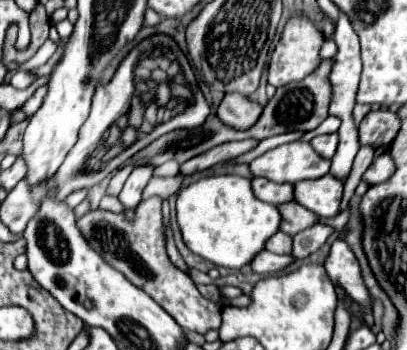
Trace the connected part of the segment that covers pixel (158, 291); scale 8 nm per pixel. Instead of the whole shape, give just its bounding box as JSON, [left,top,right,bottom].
[78,197,220,333]

